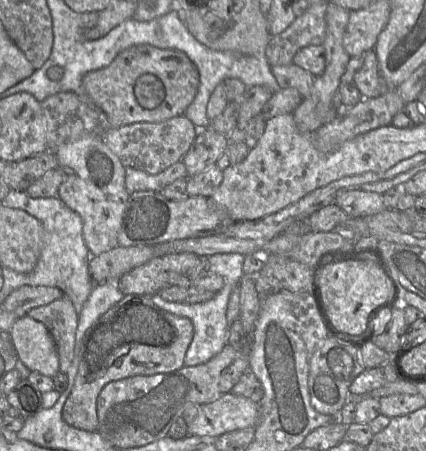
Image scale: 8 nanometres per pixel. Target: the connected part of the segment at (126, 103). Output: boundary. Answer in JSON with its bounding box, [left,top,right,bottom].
[82,44,199,128]

